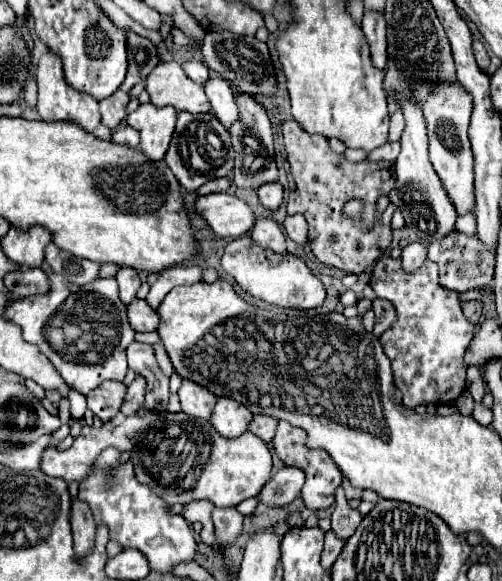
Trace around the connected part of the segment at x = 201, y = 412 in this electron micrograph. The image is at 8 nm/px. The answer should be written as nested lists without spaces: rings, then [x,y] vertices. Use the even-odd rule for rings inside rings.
[[[183,380],[179,388],[179,400],[181,400],[181,410],[193,418],[209,420],[211,410],[217,402],[217,396],[213,392],[207,392],[205,386],[195,384],[193,380]]]

